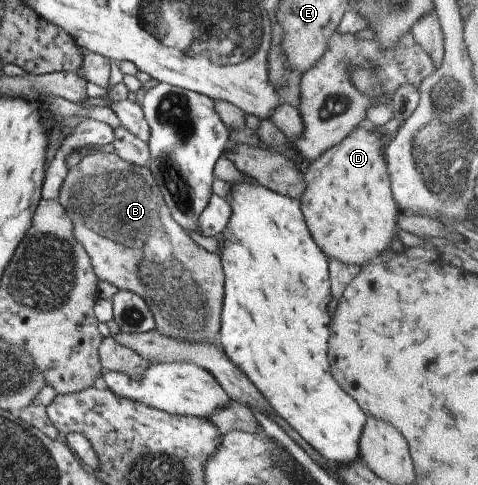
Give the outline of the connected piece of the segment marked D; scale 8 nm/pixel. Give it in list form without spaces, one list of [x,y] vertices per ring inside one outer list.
[[[367,122],[359,124],[339,144],[326,149],[315,158],[304,174],[306,189],[298,198],[300,211],[311,238],[327,260],[335,259],[346,265],[361,266],[378,259],[387,248],[398,245],[394,230],[399,208],[392,197],[386,162],[379,150],[389,142],[389,137],[373,133],[373,127]]]

